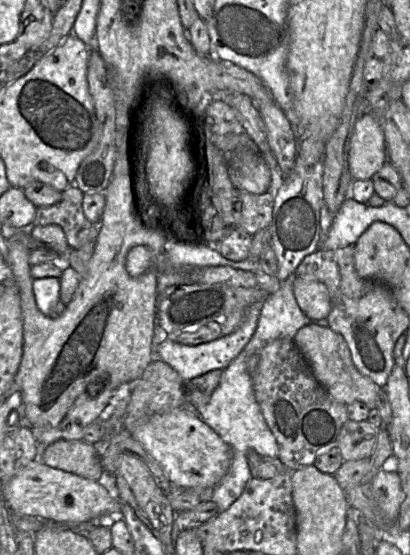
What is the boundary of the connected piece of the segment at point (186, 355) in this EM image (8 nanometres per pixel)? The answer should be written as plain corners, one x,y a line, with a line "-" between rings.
264,300
247,307
241,324
232,333
210,342
198,345
186,345
168,337
155,348
155,356
166,362
178,372
184,381
205,374
214,369
224,370
245,348
255,333

